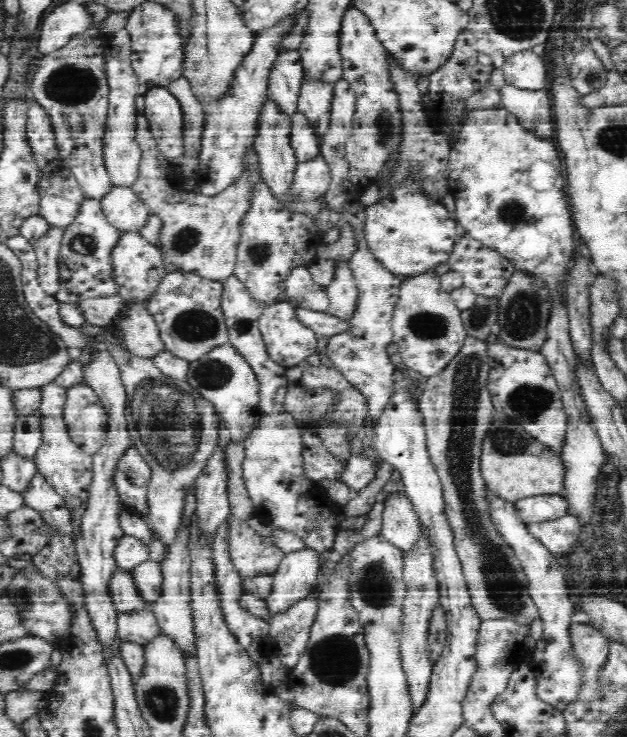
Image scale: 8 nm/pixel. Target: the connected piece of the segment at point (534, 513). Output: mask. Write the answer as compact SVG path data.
M557 494L538 495L516 501L520 519L526 524L550 522L568 515L570 505L566 497Z

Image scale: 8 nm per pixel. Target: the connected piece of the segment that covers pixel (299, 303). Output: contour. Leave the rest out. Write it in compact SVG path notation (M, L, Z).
M307 267L292 268L285 284L286 298L295 302L297 307L320 312L328 308L329 298L325 287L314 282Z

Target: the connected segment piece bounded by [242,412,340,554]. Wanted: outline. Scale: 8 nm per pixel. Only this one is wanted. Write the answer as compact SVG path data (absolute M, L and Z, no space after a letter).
M287 412L282 414L264 414L260 424L248 440L244 442L243 477L245 487L252 499L255 510L266 510L271 516L269 522L298 534L306 548L312 548L326 554L334 549L340 518L335 515L340 505L330 500L328 493L320 490L319 481L306 477L304 469L304 443L302 430Z

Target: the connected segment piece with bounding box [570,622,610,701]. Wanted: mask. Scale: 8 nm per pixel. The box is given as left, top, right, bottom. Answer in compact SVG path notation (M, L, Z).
M588 623L570 624L570 637L574 643L574 653L580 659L585 674L585 686L576 700L596 699L602 691L597 672L608 656L610 641L599 629Z

